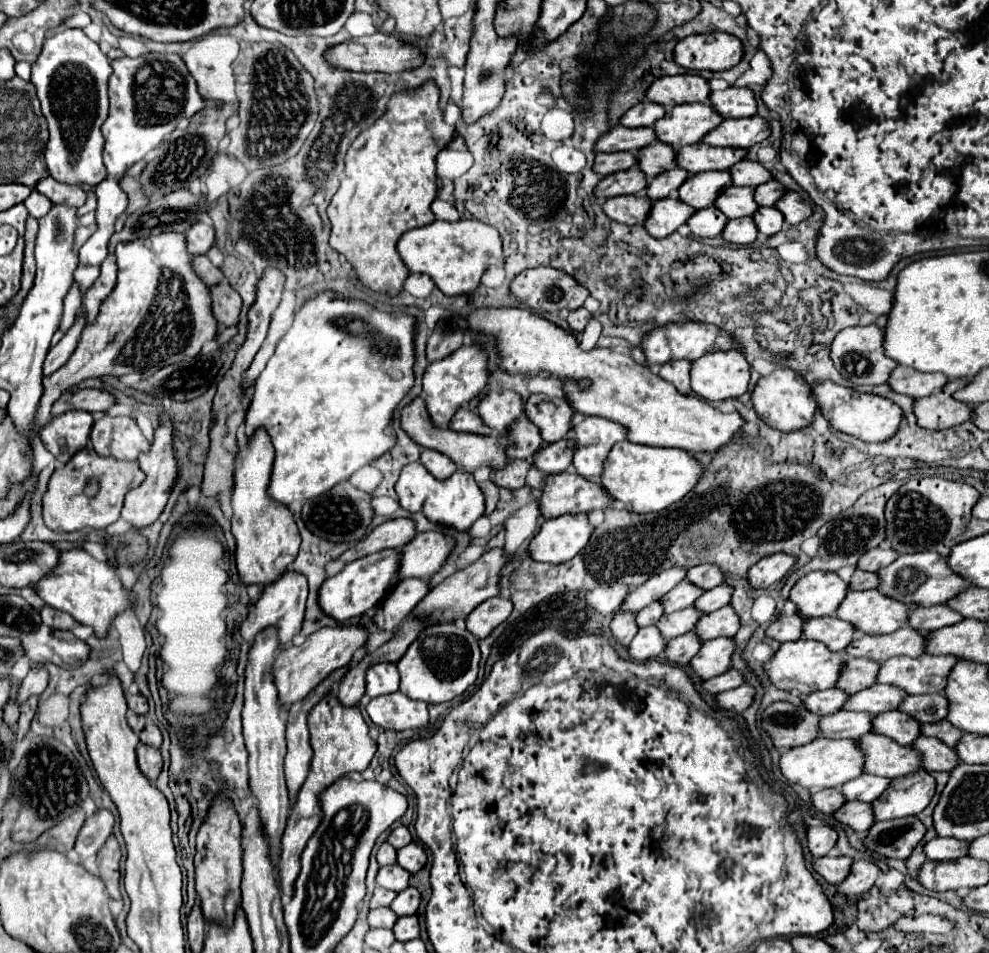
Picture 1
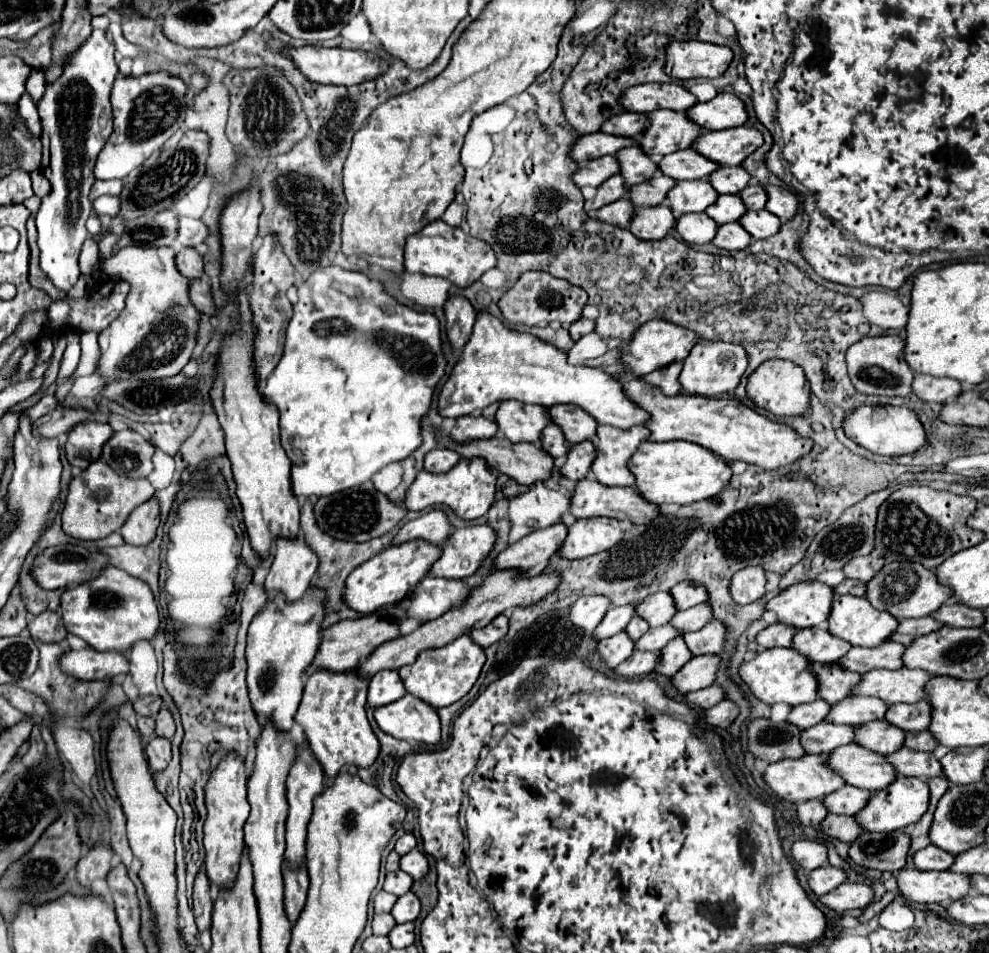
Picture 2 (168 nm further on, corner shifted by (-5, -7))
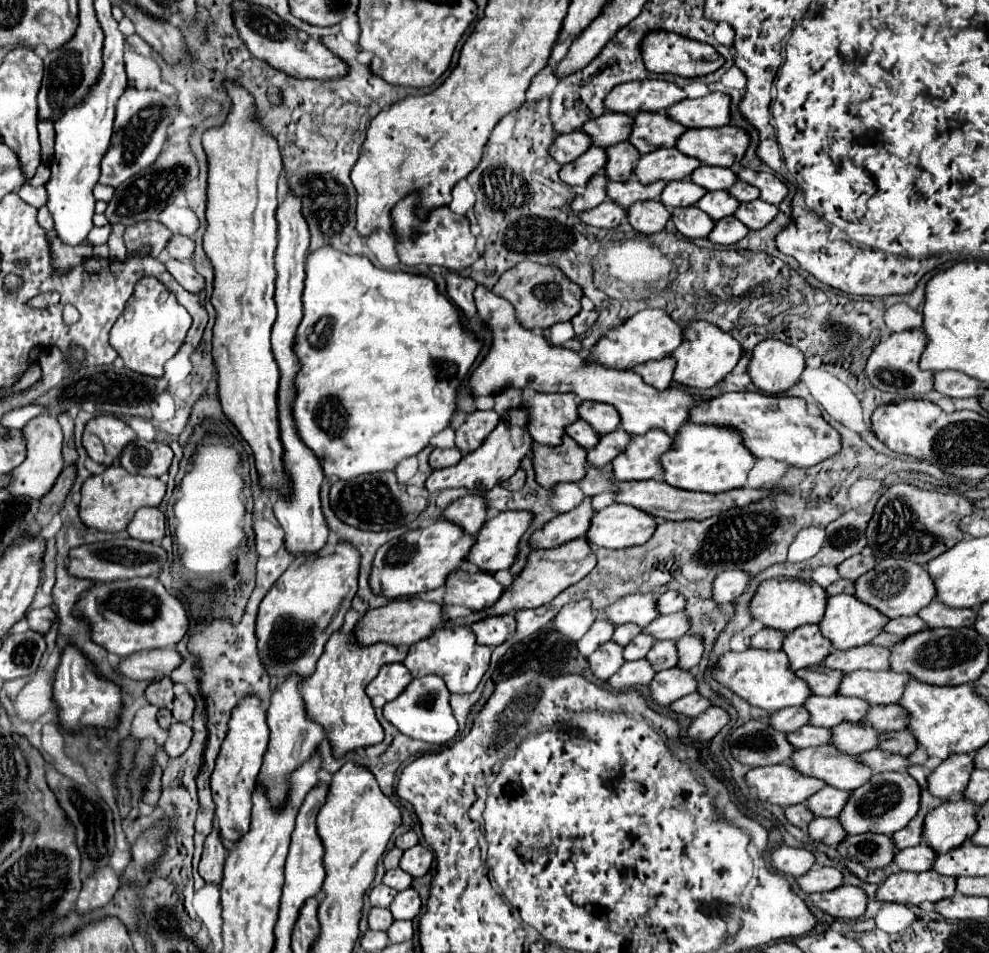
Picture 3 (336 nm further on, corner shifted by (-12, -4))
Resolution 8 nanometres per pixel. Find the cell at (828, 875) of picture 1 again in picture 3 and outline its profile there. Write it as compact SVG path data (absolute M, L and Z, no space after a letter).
M812 867L808 873L798 877L796 883L804 893L832 891L842 885L842 873L836 867Z

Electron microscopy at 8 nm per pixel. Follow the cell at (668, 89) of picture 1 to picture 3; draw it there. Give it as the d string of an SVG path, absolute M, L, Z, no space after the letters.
M644 79L628 81L606 95L606 109L614 113L636 115L638 111L662 111L678 101L686 99L686 93L670 81Z

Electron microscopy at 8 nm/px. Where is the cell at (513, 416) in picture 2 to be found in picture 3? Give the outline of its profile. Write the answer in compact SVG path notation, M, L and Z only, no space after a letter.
M536 393L524 403L524 407L530 409L528 431L534 441L542 445L562 445L562 435L566 433L566 427L580 419L580 399L570 393Z

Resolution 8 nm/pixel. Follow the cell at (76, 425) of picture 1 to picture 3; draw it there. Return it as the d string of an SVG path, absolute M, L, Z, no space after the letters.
M98 415L86 425L82 445L86 447L90 459L108 467L134 439L134 429L128 427L122 419L114 415Z

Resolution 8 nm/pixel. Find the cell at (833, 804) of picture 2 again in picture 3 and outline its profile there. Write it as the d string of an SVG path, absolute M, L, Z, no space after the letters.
M824 787L822 791L814 793L806 801L806 805L814 813L814 817L836 817L844 807L846 797L848 791L836 791L834 787Z

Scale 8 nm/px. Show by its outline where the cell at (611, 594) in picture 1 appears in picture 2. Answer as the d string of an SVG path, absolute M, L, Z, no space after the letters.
M603 594L581 596L571 606L571 622L587 632L593 632L599 626L599 622L605 618L609 608L611 608L611 600Z

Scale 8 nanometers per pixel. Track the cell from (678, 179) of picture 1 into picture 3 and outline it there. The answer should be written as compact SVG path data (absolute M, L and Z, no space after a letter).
M634 177L626 181L610 181L606 185L606 195L620 207L630 207L636 201L648 201L648 199L658 199L662 189L666 187L664 181L656 181L650 185L638 183Z

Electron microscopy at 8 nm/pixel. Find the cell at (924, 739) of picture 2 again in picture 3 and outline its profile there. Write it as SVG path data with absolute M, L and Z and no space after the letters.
M892 731L892 733L882 733L878 741L878 749L896 753L902 757L908 757L914 753L916 739L910 737L910 731Z

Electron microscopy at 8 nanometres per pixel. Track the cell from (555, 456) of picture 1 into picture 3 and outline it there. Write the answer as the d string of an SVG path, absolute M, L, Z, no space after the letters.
M612 431L600 439L600 443L588 451L588 463L594 467L602 467L606 463L612 463L618 451L626 449L626 443L632 439L630 433L626 431Z

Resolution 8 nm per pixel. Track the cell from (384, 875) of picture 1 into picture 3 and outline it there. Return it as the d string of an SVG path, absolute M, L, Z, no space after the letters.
M388 869L384 879L382 879L382 883L392 887L392 889L396 889L396 891L404 891L404 889L410 887L412 877L406 871L402 871L402 869Z

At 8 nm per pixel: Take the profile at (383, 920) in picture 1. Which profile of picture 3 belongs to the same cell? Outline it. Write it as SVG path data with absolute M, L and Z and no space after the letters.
M372 907L368 911L368 927L374 929L374 931L386 931L392 921L394 921L394 917L392 917L392 913L388 909Z

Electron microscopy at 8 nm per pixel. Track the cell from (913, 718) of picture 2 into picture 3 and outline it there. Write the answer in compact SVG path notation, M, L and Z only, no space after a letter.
M874 705L870 715L862 723L870 723L876 731L902 731L910 721L910 715L898 705Z

